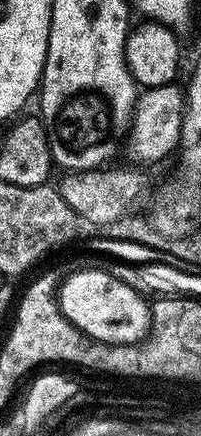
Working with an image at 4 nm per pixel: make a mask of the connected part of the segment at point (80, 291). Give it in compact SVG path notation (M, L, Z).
M109 270L74 271L71 275L67 274L58 289L57 297L64 317L69 323L76 325L88 339L99 339L111 345L141 343L152 330L151 304L147 296Z

